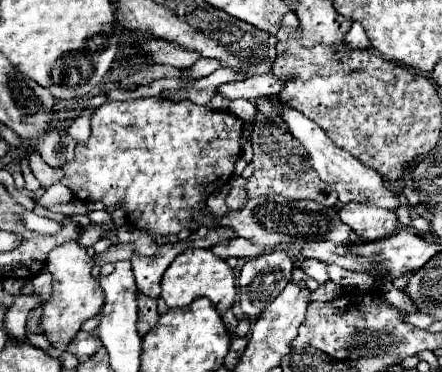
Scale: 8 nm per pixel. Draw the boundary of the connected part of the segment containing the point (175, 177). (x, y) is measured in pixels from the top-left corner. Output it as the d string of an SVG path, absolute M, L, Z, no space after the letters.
M147 97L147 99L129 99L129 101L109 101L101 107L97 107L93 119L91 119L91 135L89 139L83 143L83 149L81 151L75 151L75 161L67 163L63 167L65 175L61 179L61 183L65 187L71 189L71 193L81 199L81 201L101 201L105 207L115 207L119 203L123 203L123 211L127 213L129 217L129 223L131 227L135 229L147 229L147 231L153 231L155 235L163 237L163 235L179 235L181 229L189 227L191 221L193 221L193 213L197 213L197 209L201 209L201 205L205 205L207 197L211 193L217 193L221 191L229 179L233 177L233 167L235 163L239 161L241 157L241 119L237 119L233 113L219 113L219 111L211 111L207 109L205 105L195 105L191 101L167 101L167 99L161 99L161 97Z

